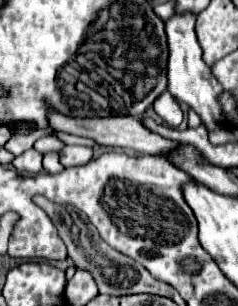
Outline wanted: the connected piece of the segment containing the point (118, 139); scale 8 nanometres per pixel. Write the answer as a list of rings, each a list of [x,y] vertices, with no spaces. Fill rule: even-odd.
[[[50,112],[48,116],[50,120],[50,126],[60,130],[60,132],[66,132],[66,134],[76,134],[76,136],[86,136],[86,138],[92,138],[96,140],[98,144],[104,144],[104,146],[118,146],[118,148],[128,148],[128,150],[134,150],[138,154],[158,154],[158,156],[168,156],[170,152],[178,150],[180,144],[174,142],[174,140],[168,140],[168,138],[162,138],[160,134],[154,134],[150,130],[146,130],[136,118],[132,116],[110,116],[110,118],[68,118],[64,114],[58,114],[58,112]]]

